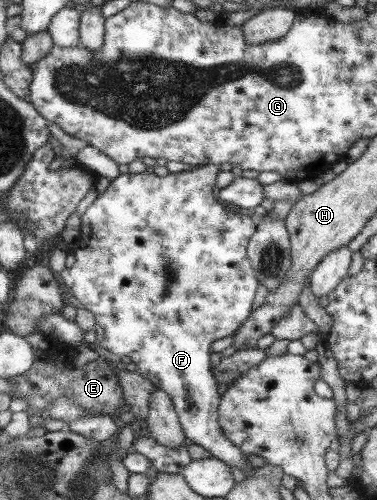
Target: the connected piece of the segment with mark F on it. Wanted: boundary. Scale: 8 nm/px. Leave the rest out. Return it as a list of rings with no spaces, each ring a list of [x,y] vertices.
[[[201,165],[190,170],[169,173],[162,177],[146,171],[136,174],[120,174],[110,181],[108,188],[103,193],[97,194],[94,201],[79,216],[79,235],[73,243],[75,246],[73,250],[74,263],[70,268],[58,271],[58,276],[62,280],[62,284],[72,290],[74,298],[80,302],[82,308],[93,314],[95,343],[114,356],[128,356],[132,364],[137,366],[136,372],[150,381],[156,389],[164,391],[170,397],[173,408],[177,412],[177,420],[185,433],[185,438],[210,452],[211,457],[224,461],[229,466],[236,466],[246,476],[253,469],[247,463],[246,456],[230,441],[224,439],[219,431],[217,410],[221,398],[217,394],[218,385],[217,381],[214,381],[208,358],[210,358],[210,343],[218,338],[232,335],[234,330],[248,319],[248,314],[251,313],[250,304],[252,304],[252,298],[254,298],[254,292],[258,286],[256,286],[257,275],[248,259],[248,244],[249,239],[255,234],[254,228],[257,226],[254,226],[254,222],[248,218],[248,212],[242,212],[242,218],[240,218],[240,211],[234,209],[234,213],[230,214],[218,202],[214,202],[214,196],[212,196],[214,194],[214,178],[217,178],[219,171],[219,165]]]

